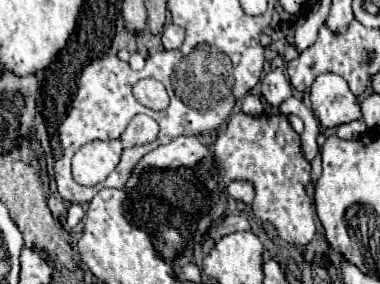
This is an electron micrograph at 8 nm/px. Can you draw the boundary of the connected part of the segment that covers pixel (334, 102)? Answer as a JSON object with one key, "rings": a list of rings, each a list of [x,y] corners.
{"rings":[[[334,73],[316,77],[310,91],[312,111],[322,127],[332,129],[362,117],[360,103],[348,89],[348,83]]]}

